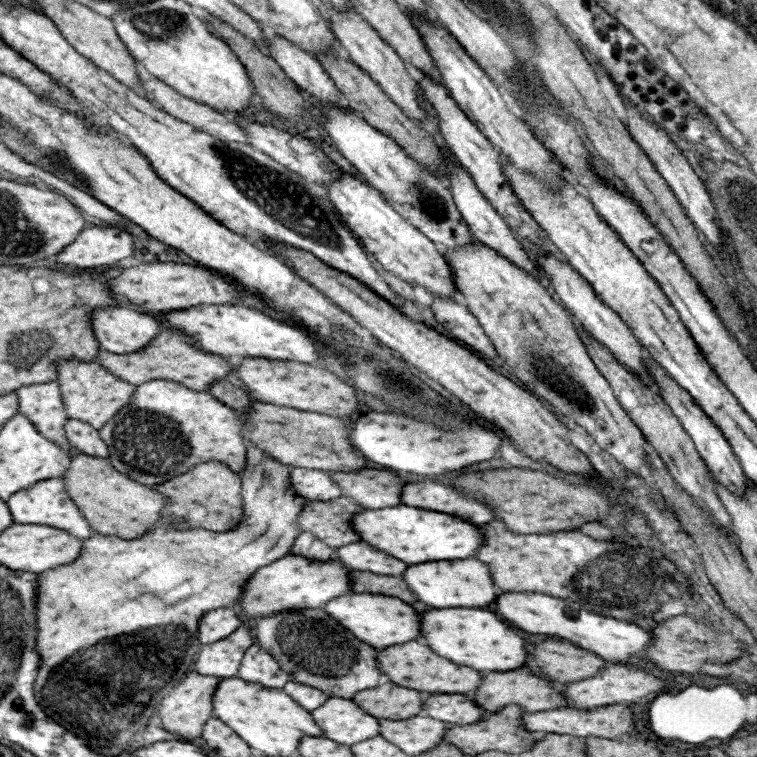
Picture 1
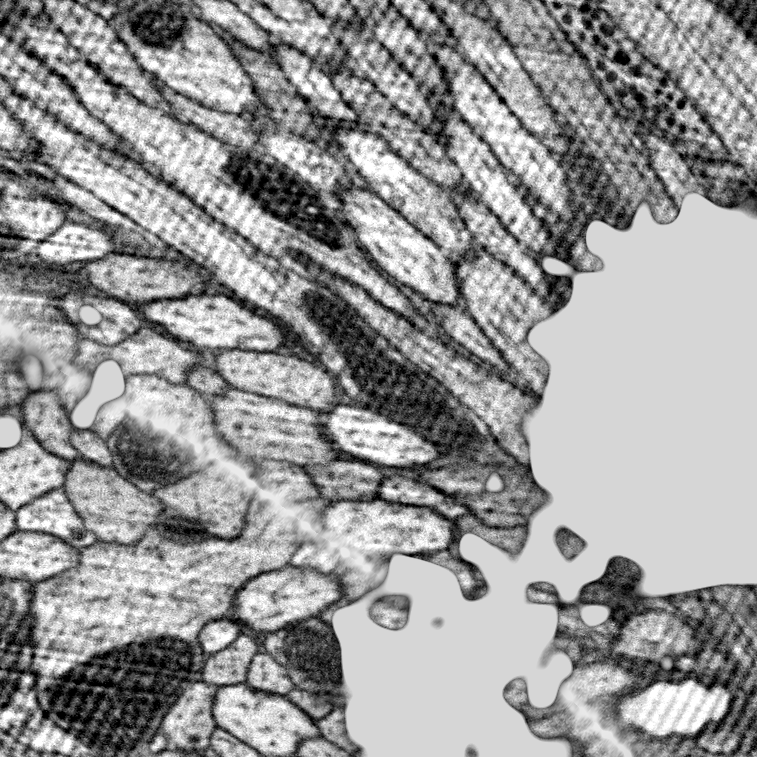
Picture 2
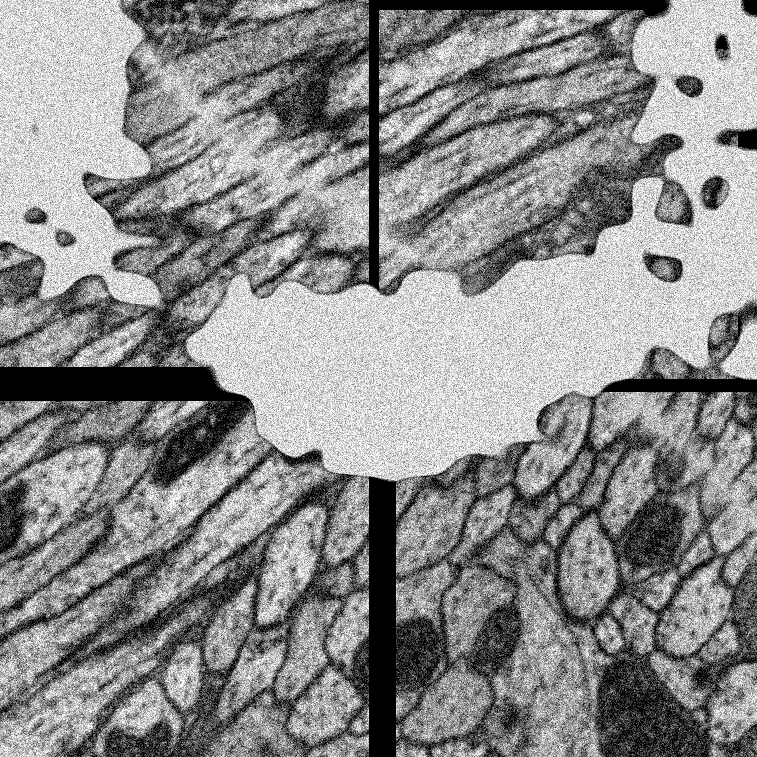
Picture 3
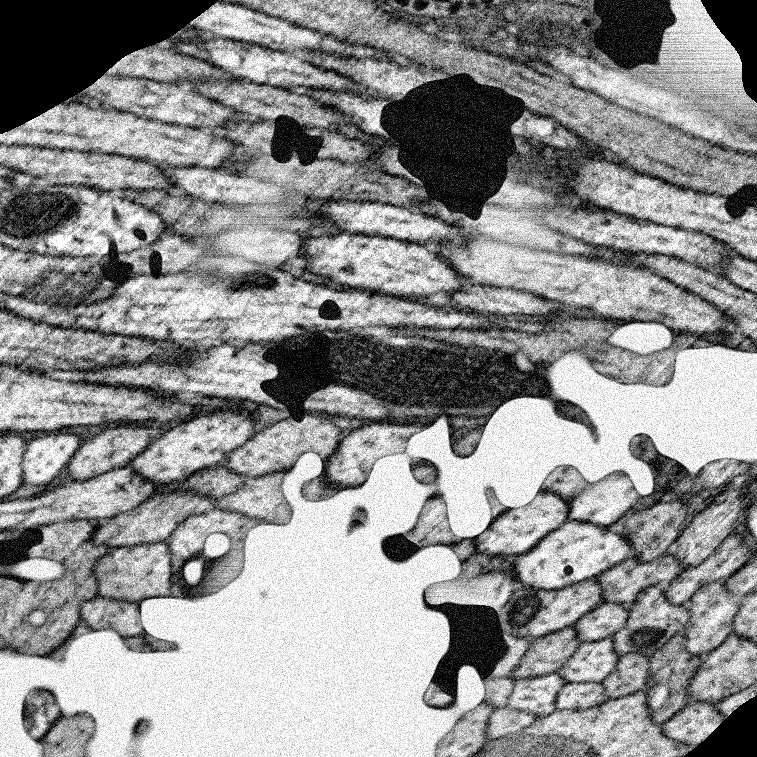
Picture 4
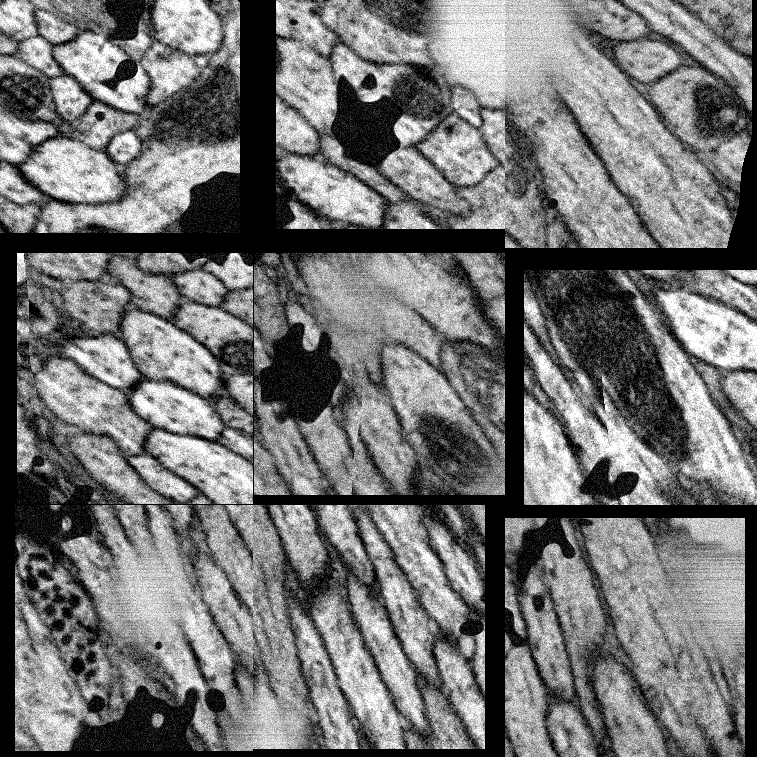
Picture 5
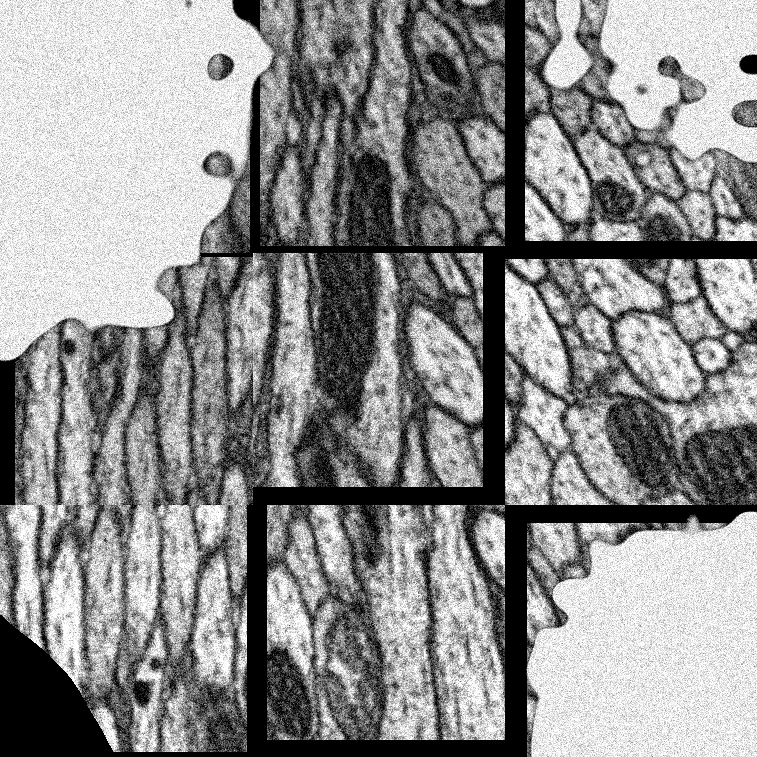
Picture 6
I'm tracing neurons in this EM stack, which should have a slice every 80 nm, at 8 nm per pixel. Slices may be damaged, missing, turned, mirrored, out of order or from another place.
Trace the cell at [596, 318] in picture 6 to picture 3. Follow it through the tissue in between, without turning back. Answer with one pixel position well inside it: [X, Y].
[555, 531]

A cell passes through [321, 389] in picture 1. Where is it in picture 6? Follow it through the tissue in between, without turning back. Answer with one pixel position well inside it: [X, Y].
[447, 442]

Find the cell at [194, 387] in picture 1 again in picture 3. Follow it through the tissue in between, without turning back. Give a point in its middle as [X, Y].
[308, 626]

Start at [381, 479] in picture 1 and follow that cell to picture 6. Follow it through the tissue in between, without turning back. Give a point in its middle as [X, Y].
[509, 372]

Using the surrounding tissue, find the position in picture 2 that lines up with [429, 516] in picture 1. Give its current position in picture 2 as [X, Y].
[419, 509]

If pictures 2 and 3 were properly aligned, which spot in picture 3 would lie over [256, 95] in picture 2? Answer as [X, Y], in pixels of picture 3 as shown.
[84, 451]

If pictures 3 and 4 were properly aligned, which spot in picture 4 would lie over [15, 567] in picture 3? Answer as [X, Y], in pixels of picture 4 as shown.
[1, 256]

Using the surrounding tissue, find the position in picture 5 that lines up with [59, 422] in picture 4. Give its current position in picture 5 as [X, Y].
[604, 70]

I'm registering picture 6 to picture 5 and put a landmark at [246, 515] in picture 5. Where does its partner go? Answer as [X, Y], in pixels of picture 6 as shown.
[204, 416]

